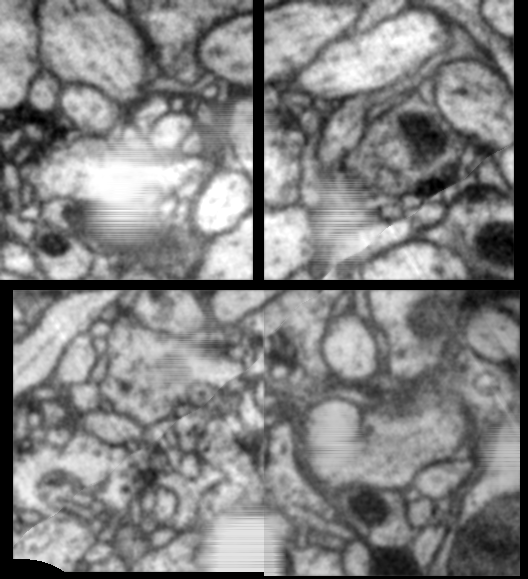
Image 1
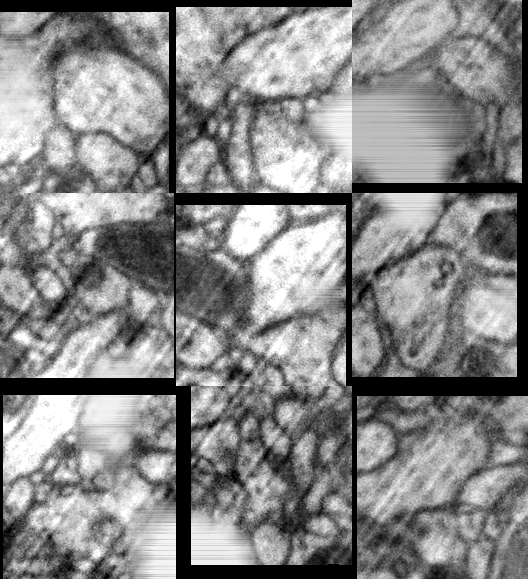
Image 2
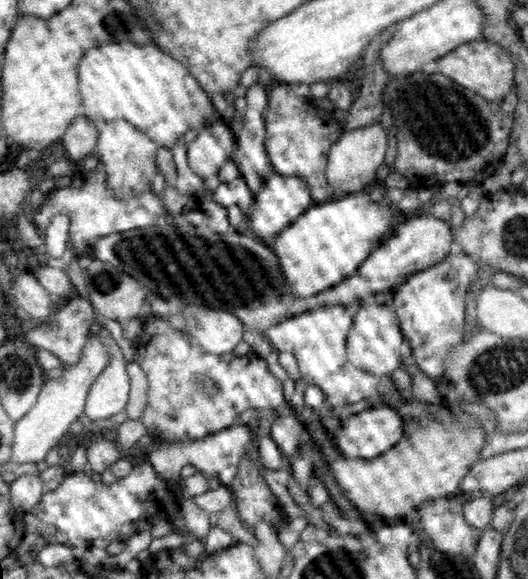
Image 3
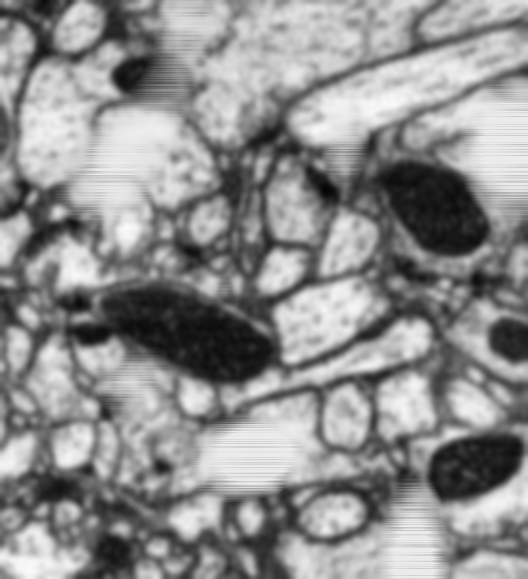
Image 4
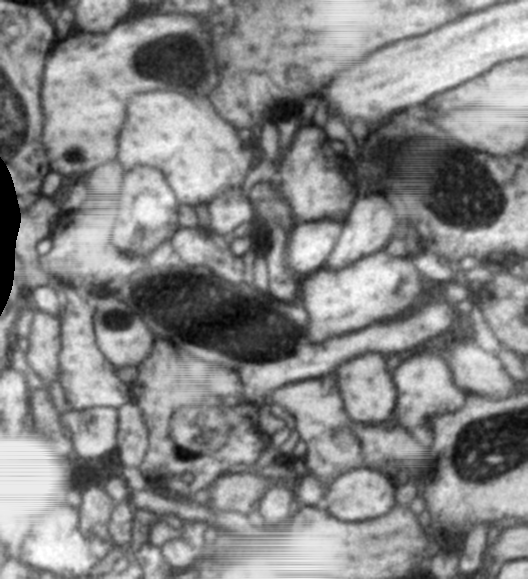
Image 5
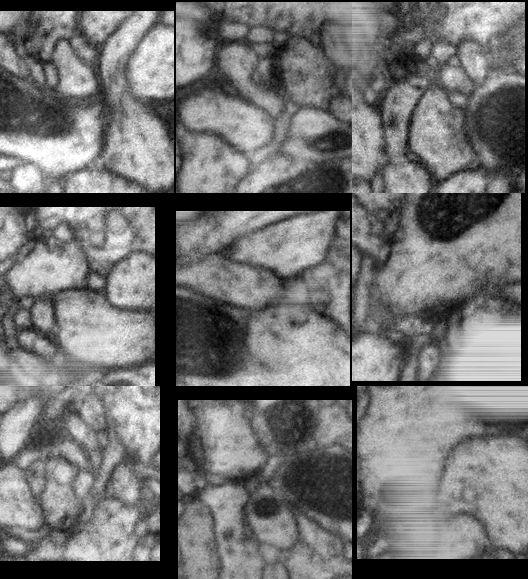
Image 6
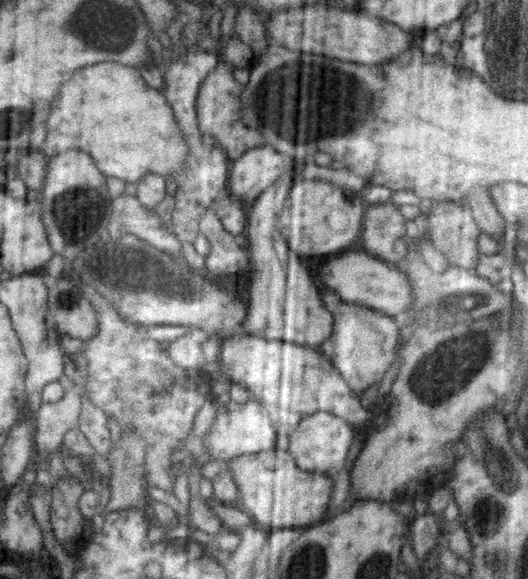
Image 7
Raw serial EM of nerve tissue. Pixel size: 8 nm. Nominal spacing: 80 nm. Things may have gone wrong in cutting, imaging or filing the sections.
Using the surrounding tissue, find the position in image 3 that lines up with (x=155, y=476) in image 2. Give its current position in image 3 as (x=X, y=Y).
(x=165, y=463)

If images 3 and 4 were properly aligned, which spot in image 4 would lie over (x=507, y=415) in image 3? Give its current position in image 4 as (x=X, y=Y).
(x=472, y=513)

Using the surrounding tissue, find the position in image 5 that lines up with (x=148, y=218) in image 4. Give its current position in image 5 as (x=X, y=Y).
(x=170, y=201)

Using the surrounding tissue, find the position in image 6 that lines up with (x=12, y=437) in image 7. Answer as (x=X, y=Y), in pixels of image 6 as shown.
(x=10, y=418)

